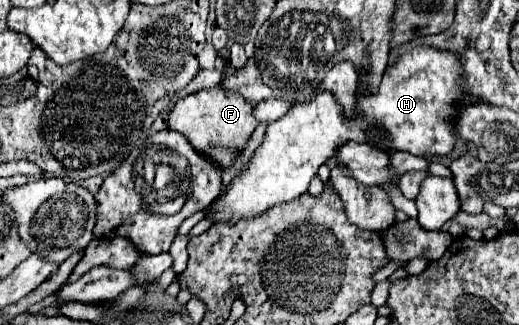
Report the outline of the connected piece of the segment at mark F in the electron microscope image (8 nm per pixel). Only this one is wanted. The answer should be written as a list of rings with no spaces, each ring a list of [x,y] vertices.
[[[217,85],[179,99],[173,111],[169,113],[167,129],[185,135],[185,139],[191,143],[191,147],[195,147],[199,155],[209,159],[217,169],[221,167],[221,171],[225,171],[235,163],[235,159],[247,147],[257,127],[257,119],[253,117],[253,107],[255,105],[249,103],[239,91],[223,89],[221,85]]]

